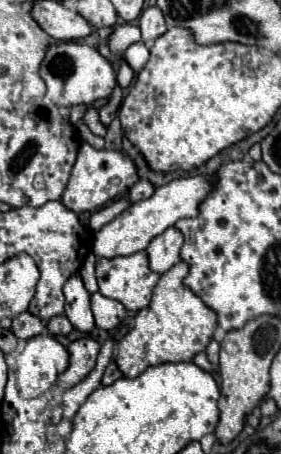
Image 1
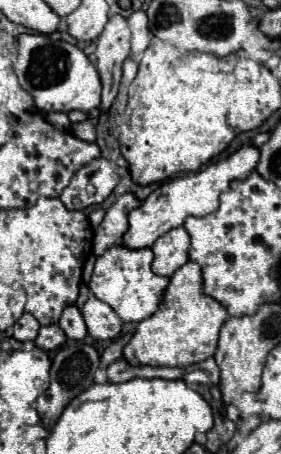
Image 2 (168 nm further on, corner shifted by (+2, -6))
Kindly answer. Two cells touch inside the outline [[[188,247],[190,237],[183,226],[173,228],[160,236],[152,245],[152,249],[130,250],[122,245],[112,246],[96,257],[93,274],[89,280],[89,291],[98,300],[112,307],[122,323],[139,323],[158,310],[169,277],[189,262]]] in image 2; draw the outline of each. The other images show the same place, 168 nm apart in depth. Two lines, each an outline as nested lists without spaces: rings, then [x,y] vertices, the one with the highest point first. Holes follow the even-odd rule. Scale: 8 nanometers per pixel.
[[[183,226],[173,228],[152,245],[151,270],[159,276],[172,277],[176,270],[189,262],[190,237]]]
[[[122,245],[112,246],[96,257],[93,274],[89,280],[89,291],[98,300],[112,307],[122,323],[139,323],[158,310],[162,294],[169,283],[169,277],[152,272],[152,261],[153,252],[150,248],[130,250]]]

